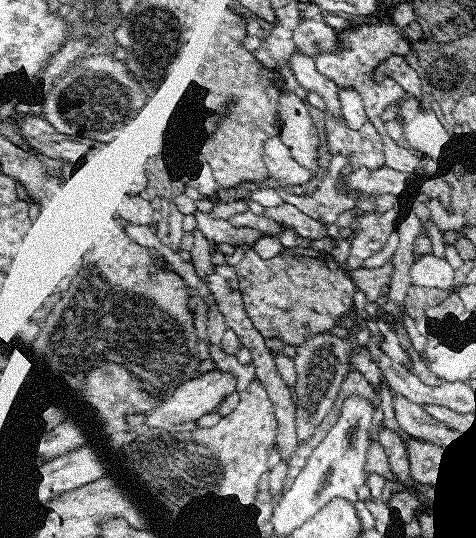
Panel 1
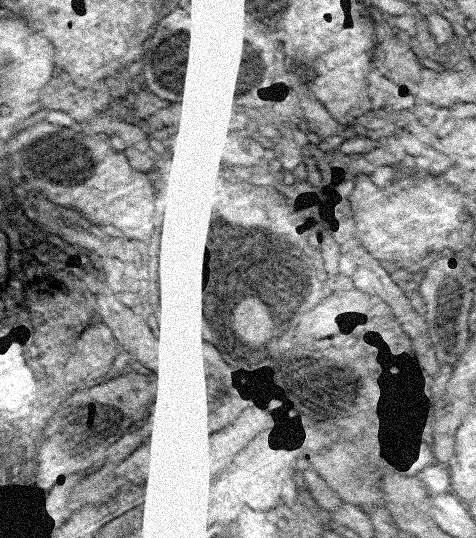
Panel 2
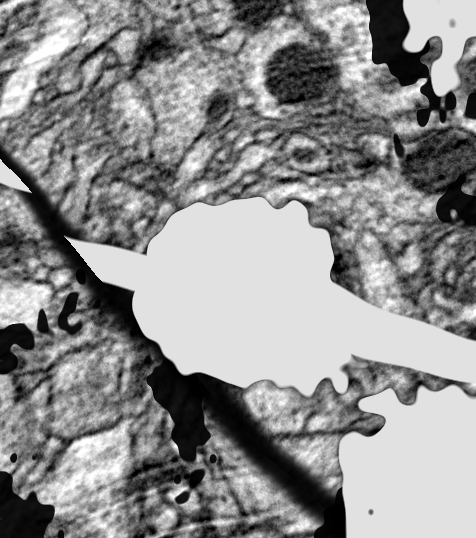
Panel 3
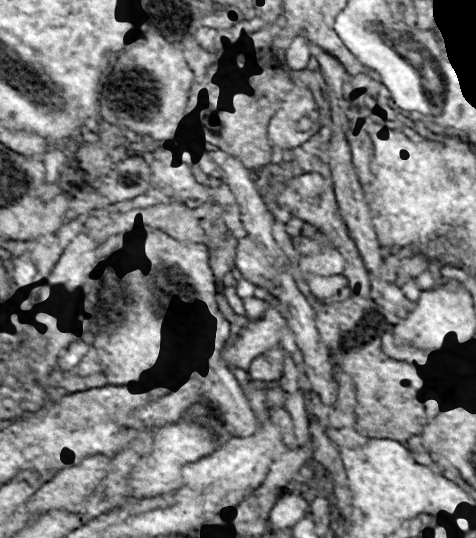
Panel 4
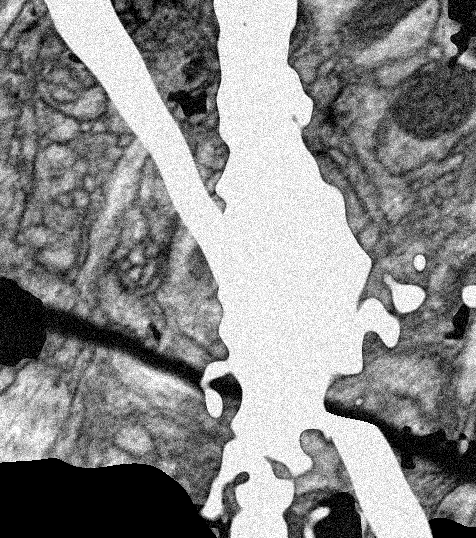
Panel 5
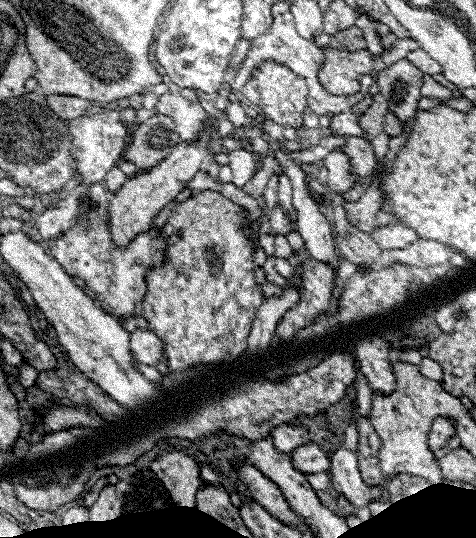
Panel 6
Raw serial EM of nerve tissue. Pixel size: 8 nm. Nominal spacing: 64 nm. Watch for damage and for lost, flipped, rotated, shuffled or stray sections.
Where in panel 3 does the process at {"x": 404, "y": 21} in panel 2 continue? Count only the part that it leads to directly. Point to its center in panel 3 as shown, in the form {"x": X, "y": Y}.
{"x": 90, "y": 67}

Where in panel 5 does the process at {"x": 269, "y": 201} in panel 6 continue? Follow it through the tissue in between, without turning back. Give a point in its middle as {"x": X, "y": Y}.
{"x": 145, "y": 187}

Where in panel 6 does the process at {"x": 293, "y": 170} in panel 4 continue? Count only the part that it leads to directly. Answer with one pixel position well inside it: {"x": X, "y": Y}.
{"x": 308, "y": 137}

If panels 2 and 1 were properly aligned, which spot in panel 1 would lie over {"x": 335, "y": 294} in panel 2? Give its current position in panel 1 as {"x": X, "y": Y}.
{"x": 217, "y": 368}

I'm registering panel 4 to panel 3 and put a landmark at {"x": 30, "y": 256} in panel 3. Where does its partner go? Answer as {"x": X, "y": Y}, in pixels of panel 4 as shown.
{"x": 434, "y": 260}

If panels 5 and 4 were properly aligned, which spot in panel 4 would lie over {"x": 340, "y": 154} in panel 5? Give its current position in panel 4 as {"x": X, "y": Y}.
{"x": 76, "y": 220}

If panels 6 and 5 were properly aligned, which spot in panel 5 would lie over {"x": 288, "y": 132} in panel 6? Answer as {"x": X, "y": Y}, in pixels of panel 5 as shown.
{"x": 128, "y": 137}

